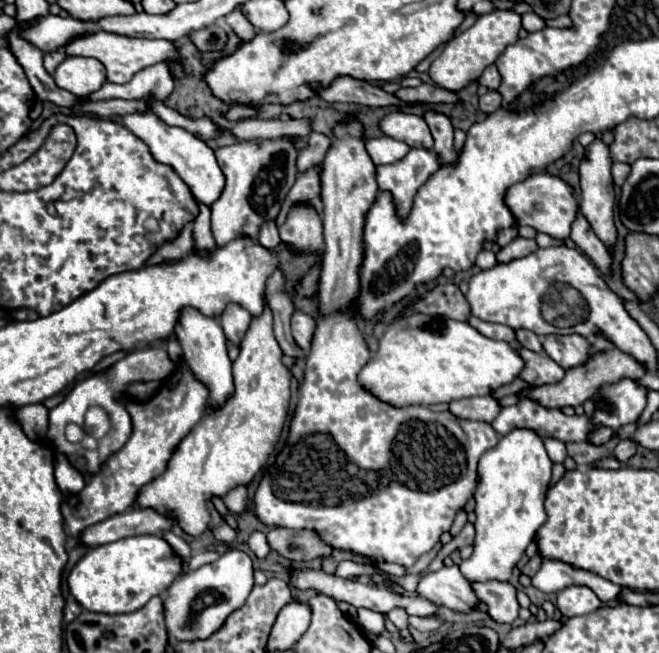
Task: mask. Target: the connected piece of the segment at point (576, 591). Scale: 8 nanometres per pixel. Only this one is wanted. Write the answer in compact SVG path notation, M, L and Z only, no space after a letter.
M571 585L571 587L565 587L557 593L557 609L565 617L589 615L599 607L601 607L601 601L589 587Z

